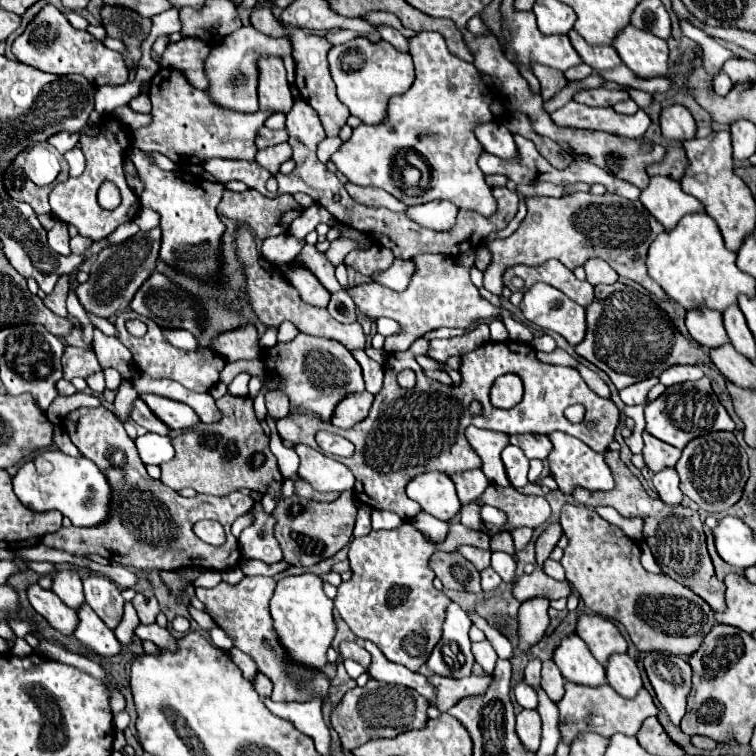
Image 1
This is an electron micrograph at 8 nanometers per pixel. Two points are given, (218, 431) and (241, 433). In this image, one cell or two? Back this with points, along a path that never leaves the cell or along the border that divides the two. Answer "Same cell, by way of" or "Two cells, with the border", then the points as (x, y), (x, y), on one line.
Same cell, by way of (229, 433)

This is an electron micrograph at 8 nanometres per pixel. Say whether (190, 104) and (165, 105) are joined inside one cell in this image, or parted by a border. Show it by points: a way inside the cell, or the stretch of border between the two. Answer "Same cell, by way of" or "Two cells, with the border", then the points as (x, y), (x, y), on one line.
Same cell, by way of (177, 112)

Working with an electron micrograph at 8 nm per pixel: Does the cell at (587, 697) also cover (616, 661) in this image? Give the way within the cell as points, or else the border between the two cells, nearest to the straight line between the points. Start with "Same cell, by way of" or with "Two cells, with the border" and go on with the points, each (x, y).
Two cells, with the border (607, 683), (609, 683), (619, 694), (621, 694), (621, 696), (624, 696), (626, 699), (635, 697), (639, 693), (639, 690), (641, 688), (644, 688)

